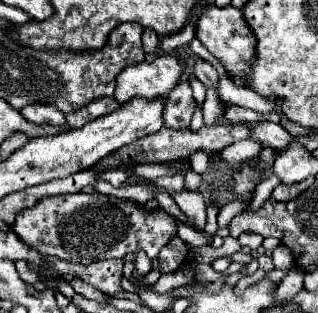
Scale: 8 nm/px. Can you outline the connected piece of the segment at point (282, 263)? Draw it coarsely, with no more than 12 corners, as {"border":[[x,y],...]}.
{"border":[[278,245],[272,253],[276,269],[290,269],[290,251]]}

